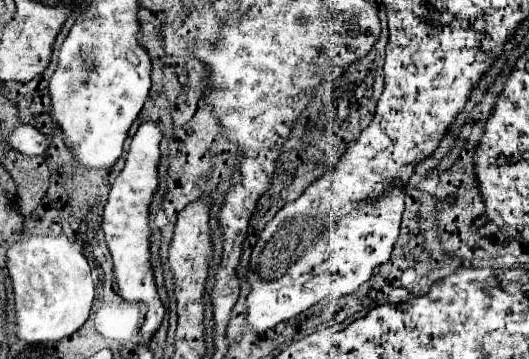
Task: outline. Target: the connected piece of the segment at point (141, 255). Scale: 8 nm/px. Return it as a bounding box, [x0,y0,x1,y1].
[103,121,163,343]

